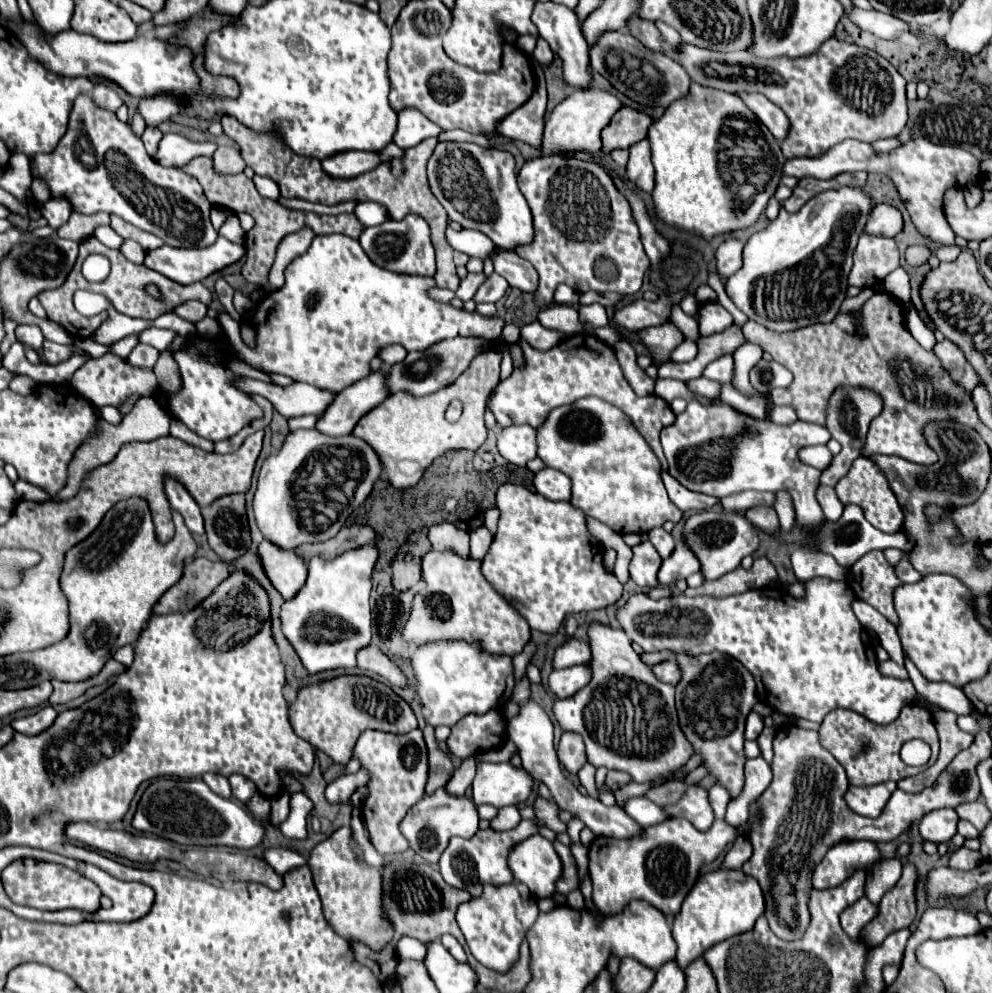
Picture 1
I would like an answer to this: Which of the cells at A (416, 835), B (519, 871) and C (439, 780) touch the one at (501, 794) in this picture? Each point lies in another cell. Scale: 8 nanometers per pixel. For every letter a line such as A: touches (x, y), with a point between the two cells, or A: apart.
A: touches (474, 802)
B: apart
C: apart

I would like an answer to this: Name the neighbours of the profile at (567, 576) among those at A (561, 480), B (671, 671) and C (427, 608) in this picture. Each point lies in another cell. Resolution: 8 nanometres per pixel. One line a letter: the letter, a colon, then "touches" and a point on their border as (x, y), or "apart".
A: touches (548, 498)
B: apart
C: touches (504, 596)

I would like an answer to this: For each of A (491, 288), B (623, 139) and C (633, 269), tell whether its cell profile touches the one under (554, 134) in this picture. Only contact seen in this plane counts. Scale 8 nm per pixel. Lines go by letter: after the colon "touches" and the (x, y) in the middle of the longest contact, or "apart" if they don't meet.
A: apart
B: touches (607, 125)
C: touches (551, 154)

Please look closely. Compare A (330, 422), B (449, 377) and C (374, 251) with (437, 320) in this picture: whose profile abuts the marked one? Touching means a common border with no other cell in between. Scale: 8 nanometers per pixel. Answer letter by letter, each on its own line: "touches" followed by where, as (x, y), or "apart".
A: touches (352, 383)
B: touches (452, 338)
C: touches (389, 269)

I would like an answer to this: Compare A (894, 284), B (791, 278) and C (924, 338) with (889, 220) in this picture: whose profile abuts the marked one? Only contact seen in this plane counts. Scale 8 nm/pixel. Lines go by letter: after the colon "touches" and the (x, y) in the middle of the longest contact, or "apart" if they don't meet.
A: apart
B: touches (867, 219)
C: apart

